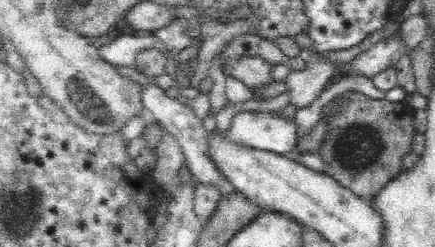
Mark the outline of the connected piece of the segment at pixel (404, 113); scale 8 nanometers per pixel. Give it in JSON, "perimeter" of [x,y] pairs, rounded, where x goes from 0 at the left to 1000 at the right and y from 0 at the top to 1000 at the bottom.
{"perimeter":[[[823,372],[805,413],[791,413],[768,526],[733,611],[759,652],[768,725],[832,806],[844,810],[864,785],[915,704],[924,632],[943,615],[943,583],[956,567],[963,518],[949,478],[954,445],[931,405],[860,401]]]}

